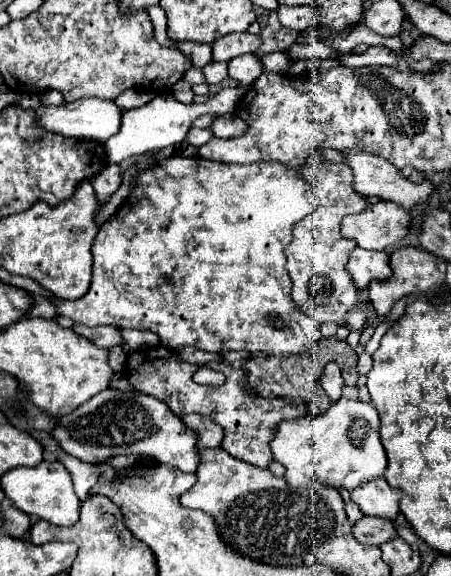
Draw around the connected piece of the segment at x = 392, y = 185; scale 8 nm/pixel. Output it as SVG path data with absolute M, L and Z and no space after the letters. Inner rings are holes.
M353 149L345 151L343 155L345 155L345 165L349 165L351 171L353 171L353 189L357 193L367 195L367 197L373 195L373 197L381 197L385 201L395 201L397 205L409 209L415 203L425 201L435 189L435 185L427 183L427 181L421 183L421 185L411 183L409 179L405 179L401 175L401 171L397 167L393 167L389 161L385 161L385 159L377 157L377 155L371 155L371 153L365 153L365 151L353 151Z

